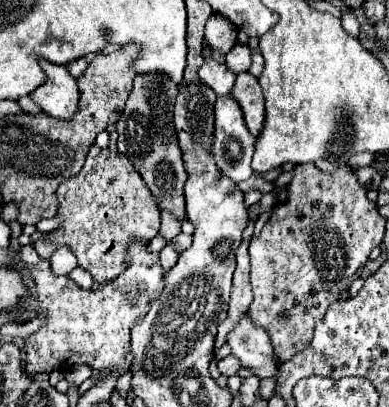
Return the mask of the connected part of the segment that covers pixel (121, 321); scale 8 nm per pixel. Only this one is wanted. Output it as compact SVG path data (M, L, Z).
M132 243L132 265L114 281L90 291L80 289L68 277L56 277L50 263L44 261L32 245L20 247L18 259L36 283L36 317L44 319L42 327L24 339L26 375L50 373L52 369L68 369L80 363L90 365L94 371L128 371L132 365L130 323L146 313L150 299L156 297L164 285L158 255L148 253L146 245Z

